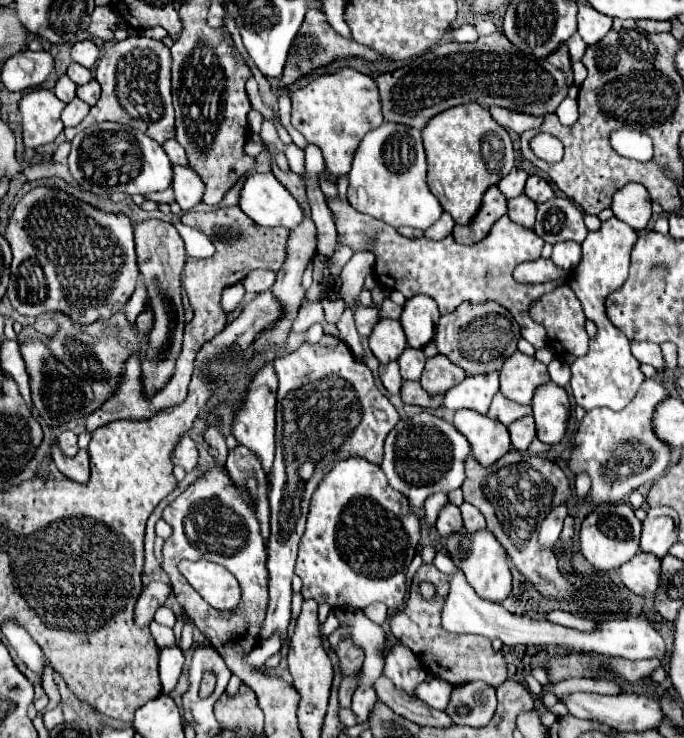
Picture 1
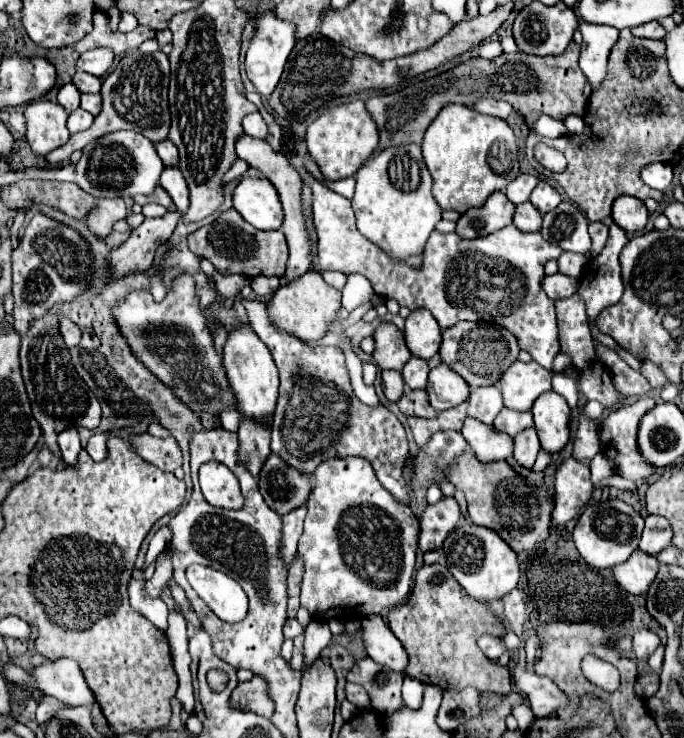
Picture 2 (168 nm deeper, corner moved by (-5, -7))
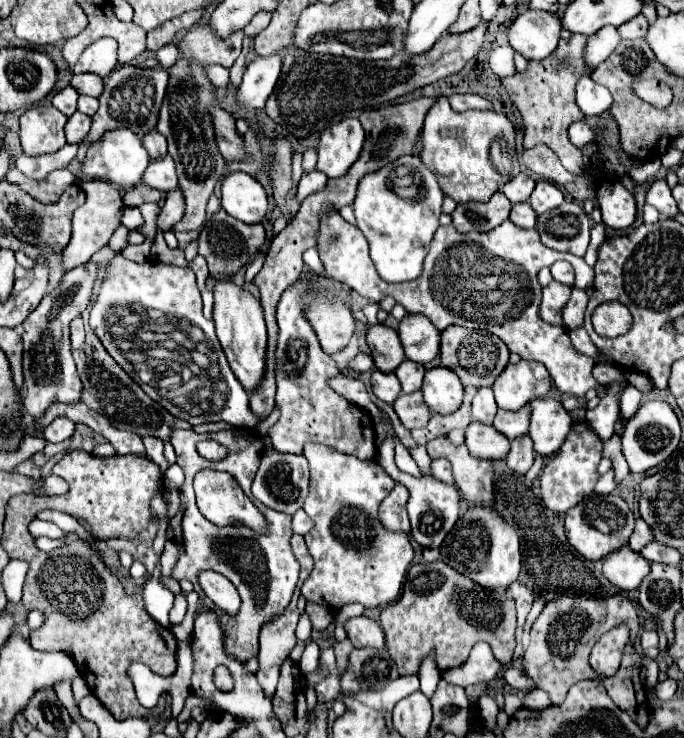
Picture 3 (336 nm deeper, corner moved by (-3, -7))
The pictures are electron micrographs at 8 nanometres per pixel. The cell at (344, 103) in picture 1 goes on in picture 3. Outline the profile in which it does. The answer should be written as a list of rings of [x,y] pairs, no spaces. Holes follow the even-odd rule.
[[[346,118],[330,128],[326,128],[320,134],[320,142],[318,142],[318,164],[316,168],[320,172],[324,172],[328,178],[340,178],[344,176],[344,172],[348,172],[348,168],[354,164],[356,156],[360,156],[360,148],[364,146],[364,128],[356,118]]]

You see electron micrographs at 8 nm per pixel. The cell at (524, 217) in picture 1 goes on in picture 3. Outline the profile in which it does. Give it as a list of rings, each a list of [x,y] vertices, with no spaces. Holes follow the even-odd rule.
[[[516,204],[510,210],[510,220],[520,228],[534,228],[536,226],[536,212],[530,204]]]

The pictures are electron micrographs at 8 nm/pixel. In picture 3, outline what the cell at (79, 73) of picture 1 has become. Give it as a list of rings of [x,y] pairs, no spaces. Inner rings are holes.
[[[74,74],[72,76],[72,88],[76,88],[78,94],[88,94],[98,98],[104,92],[104,80],[96,74]]]

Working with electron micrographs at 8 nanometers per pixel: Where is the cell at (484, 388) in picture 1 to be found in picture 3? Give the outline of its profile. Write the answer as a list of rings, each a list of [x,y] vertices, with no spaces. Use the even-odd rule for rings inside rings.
[[[480,388],[478,390],[478,394],[472,400],[472,416],[478,422],[492,424],[492,420],[496,416],[496,402],[494,402],[492,388]]]

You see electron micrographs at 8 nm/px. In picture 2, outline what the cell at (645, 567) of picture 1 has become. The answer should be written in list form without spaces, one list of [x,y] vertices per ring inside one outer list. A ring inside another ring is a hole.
[[[640,550],[634,552],[634,556],[630,556],[630,560],[618,564],[612,568],[618,584],[634,594],[634,596],[642,596],[648,592],[650,584],[654,582],[656,574],[658,574],[658,558],[656,556],[650,556],[650,554],[644,554]]]

